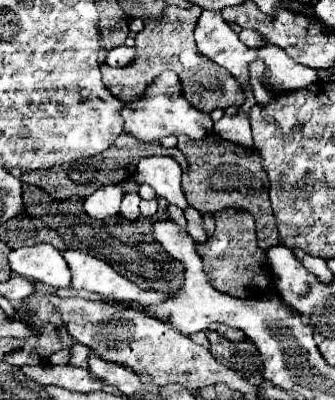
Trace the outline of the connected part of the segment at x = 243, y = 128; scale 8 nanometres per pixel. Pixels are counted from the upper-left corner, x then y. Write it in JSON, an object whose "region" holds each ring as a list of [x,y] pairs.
{"region":[[[236,114],[236,116],[222,116],[216,124],[214,124],[214,132],[220,134],[222,138],[228,138],[230,142],[236,142],[240,146],[246,148],[254,148],[254,140],[252,140],[252,130],[250,130],[250,122],[244,114]]]}

